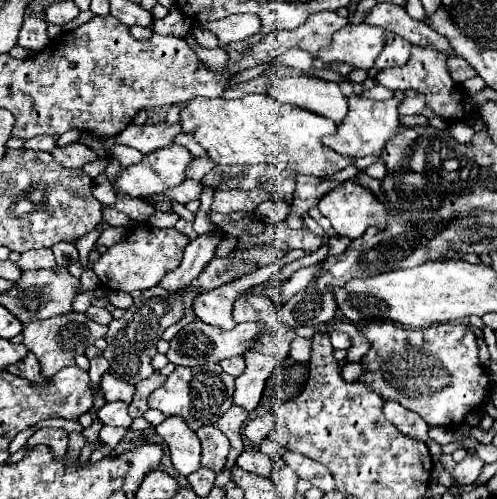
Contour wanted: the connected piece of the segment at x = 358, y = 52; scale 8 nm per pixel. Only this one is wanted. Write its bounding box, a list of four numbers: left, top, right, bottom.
[314,24,390,70]

